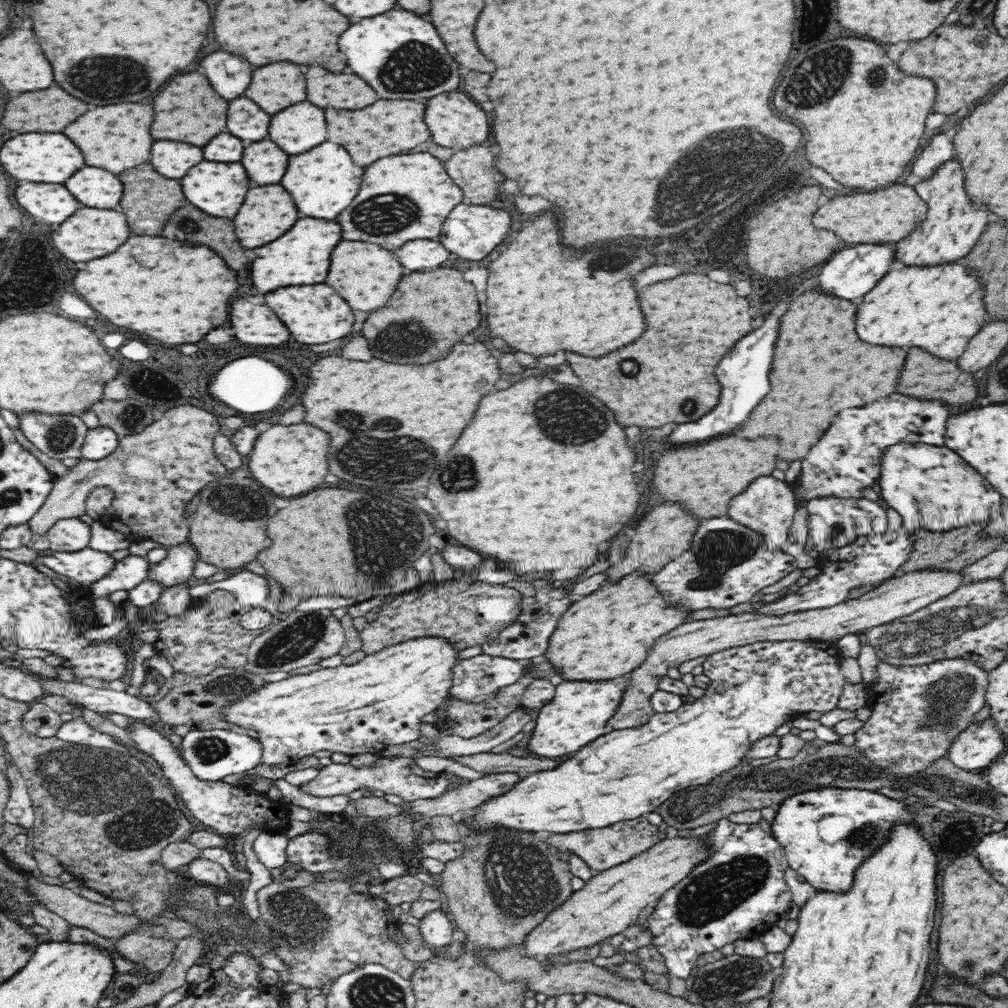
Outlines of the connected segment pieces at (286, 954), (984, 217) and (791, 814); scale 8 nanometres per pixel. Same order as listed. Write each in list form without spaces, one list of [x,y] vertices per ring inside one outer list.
[[[345,881],[314,882],[303,888],[288,888],[279,882],[271,882],[257,892],[261,917],[269,924],[270,938],[273,939],[275,955],[290,967],[290,982],[300,984],[306,990],[324,990],[339,976],[366,964],[380,964],[400,976],[410,979],[418,964],[406,960],[394,934],[400,931],[400,921],[394,918],[391,905],[382,897],[370,893],[357,893]]]
[[[956,160],[940,164],[940,168],[928,178],[930,180],[916,184],[916,192],[928,205],[926,220],[911,235],[895,243],[896,265],[928,267],[964,260],[988,224],[988,208],[972,208],[972,204],[968,204],[968,194],[964,192],[964,170]]]
[[[856,788],[798,792],[779,803],[771,823],[772,836],[784,847],[789,867],[810,887],[818,891],[846,892],[852,886],[858,864],[882,846],[894,822],[916,822],[922,828],[932,824],[932,818],[924,816],[924,807],[916,808],[874,791]]]

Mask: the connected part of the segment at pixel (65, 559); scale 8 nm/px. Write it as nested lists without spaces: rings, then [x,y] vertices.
[[[85,548],[76,552],[55,552],[43,558],[44,566],[62,576],[76,580],[80,586],[88,586],[108,576],[117,563],[111,553]]]

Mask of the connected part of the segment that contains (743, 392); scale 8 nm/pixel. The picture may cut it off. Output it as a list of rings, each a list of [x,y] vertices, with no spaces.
[[[770,314],[766,318],[766,322],[756,332],[752,332],[752,334],[744,336],[740,342],[736,342],[736,346],[716,366],[716,376],[722,384],[720,404],[712,412],[702,416],[700,420],[696,420],[692,424],[680,424],[670,434],[670,442],[674,442],[674,444],[698,444],[698,442],[716,438],[720,434],[732,432],[736,426],[740,426],[748,418],[748,414],[754,410],[754,406],[760,404],[760,400],[770,390],[768,374],[770,374],[772,356],[774,356],[774,342],[778,336],[778,324],[780,324],[780,316]]]

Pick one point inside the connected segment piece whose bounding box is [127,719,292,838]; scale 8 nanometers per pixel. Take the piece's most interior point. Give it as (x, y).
(230, 811)

